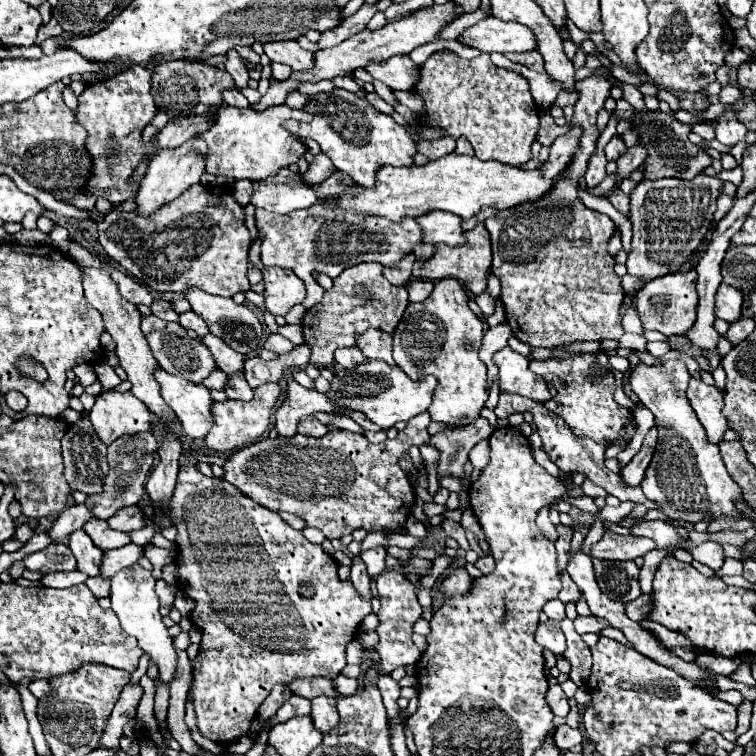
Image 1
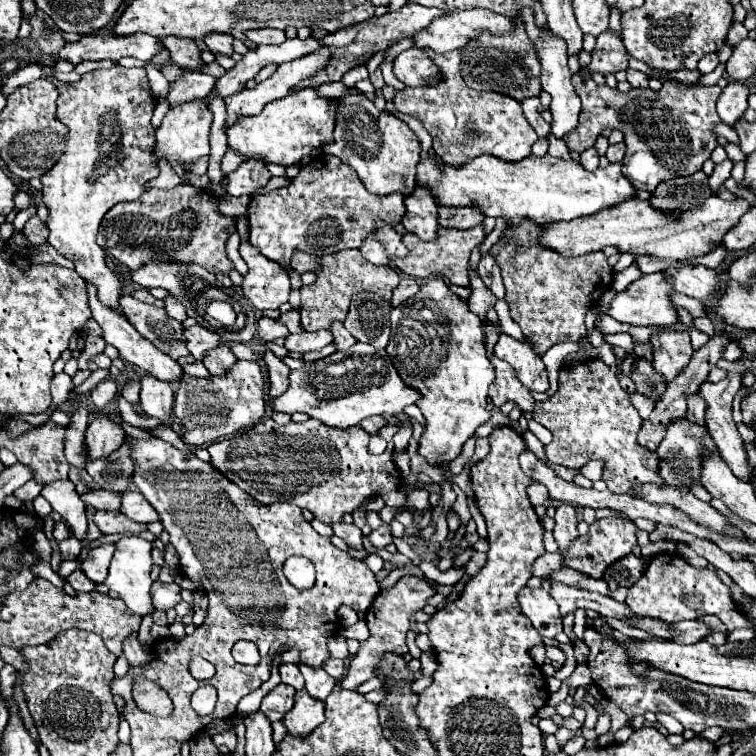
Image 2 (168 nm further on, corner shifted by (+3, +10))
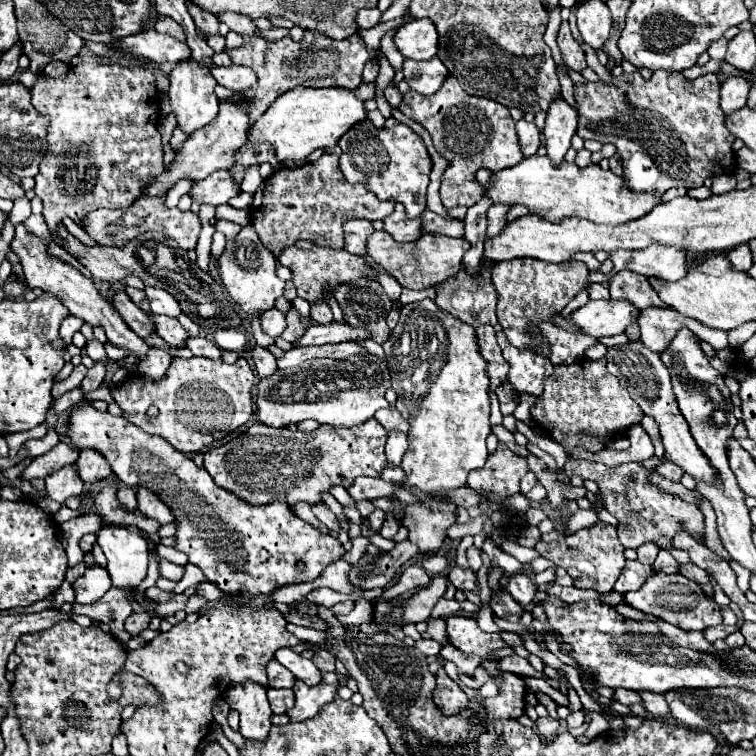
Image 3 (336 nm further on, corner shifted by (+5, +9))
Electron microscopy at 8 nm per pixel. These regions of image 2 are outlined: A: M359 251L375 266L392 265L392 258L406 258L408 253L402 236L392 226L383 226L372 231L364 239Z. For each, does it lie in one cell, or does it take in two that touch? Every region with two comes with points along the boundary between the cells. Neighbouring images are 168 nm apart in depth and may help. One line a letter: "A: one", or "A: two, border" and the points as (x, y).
A: one

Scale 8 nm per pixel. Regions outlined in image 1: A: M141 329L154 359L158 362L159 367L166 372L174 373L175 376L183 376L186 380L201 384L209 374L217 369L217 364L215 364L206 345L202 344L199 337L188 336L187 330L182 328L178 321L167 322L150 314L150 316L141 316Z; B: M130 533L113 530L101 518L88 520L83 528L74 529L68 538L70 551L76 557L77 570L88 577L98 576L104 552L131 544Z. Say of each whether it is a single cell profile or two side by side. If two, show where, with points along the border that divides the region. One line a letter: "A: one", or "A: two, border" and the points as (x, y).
A: one
B: two, border (84, 527), (83, 530), (103, 552)

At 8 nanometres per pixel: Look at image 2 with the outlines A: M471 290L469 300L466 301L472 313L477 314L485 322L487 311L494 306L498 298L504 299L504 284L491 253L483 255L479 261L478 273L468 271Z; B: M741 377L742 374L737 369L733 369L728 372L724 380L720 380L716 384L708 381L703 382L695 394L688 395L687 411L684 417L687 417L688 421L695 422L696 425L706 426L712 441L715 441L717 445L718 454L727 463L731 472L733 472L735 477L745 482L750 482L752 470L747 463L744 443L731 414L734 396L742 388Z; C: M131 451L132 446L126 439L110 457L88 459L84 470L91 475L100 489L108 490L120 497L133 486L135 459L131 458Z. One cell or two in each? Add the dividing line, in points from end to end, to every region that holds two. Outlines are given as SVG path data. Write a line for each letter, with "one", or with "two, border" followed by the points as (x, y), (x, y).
A: two, border (477, 273), (484, 285), (497, 298)
B: two, border (697, 392), (706, 404), (706, 425)
C: one

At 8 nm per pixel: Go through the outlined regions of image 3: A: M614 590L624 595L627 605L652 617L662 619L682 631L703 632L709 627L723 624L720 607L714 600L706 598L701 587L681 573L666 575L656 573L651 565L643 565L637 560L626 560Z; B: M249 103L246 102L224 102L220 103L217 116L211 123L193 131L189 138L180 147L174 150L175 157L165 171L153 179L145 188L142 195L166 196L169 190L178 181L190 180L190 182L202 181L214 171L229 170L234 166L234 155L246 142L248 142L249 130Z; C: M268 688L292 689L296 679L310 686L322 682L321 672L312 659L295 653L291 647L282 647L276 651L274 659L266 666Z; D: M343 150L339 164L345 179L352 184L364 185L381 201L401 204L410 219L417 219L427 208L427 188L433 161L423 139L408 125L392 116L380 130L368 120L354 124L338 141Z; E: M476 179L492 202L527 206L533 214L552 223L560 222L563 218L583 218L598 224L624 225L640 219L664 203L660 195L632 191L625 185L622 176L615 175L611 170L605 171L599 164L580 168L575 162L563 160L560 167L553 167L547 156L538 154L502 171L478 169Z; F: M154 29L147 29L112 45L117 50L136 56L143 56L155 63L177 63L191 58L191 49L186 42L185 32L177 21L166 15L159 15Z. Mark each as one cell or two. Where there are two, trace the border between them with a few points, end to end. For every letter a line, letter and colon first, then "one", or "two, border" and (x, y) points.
A: two, border (655, 572), (637, 588), (629, 590), (624, 596)
B: one
C: two, border (274, 659), (285, 667), (296, 678)
D: one
E: one
F: two, border (154, 29), (161, 33), (170, 34), (185, 42)

